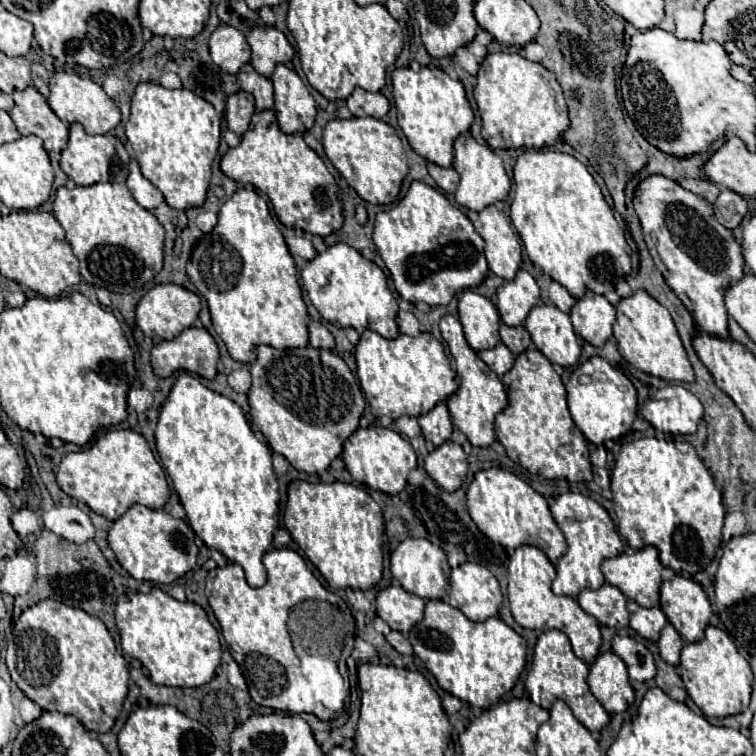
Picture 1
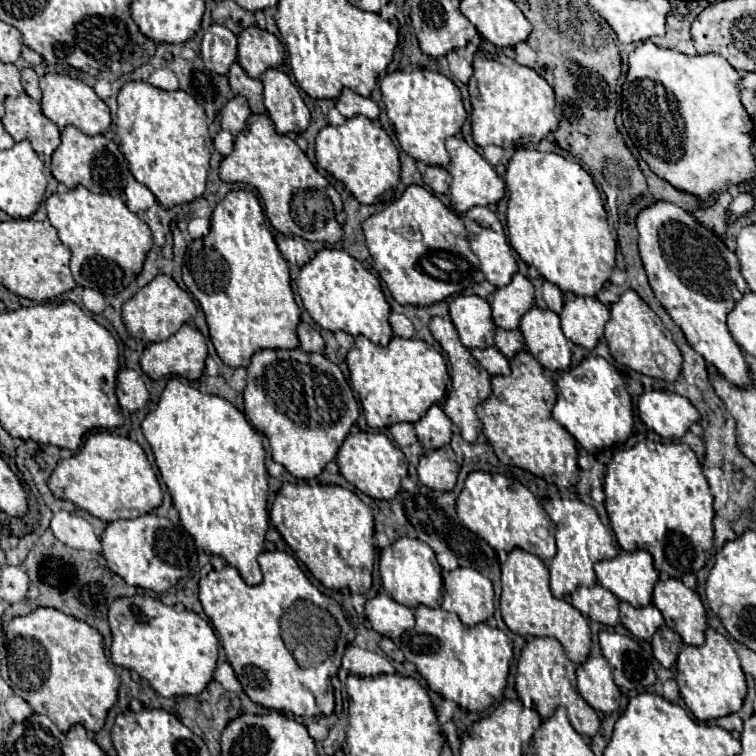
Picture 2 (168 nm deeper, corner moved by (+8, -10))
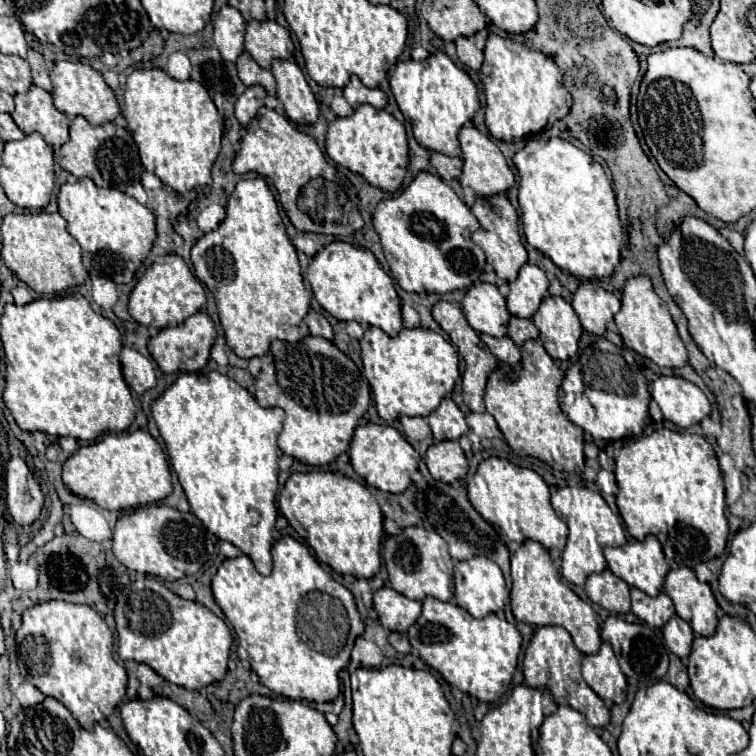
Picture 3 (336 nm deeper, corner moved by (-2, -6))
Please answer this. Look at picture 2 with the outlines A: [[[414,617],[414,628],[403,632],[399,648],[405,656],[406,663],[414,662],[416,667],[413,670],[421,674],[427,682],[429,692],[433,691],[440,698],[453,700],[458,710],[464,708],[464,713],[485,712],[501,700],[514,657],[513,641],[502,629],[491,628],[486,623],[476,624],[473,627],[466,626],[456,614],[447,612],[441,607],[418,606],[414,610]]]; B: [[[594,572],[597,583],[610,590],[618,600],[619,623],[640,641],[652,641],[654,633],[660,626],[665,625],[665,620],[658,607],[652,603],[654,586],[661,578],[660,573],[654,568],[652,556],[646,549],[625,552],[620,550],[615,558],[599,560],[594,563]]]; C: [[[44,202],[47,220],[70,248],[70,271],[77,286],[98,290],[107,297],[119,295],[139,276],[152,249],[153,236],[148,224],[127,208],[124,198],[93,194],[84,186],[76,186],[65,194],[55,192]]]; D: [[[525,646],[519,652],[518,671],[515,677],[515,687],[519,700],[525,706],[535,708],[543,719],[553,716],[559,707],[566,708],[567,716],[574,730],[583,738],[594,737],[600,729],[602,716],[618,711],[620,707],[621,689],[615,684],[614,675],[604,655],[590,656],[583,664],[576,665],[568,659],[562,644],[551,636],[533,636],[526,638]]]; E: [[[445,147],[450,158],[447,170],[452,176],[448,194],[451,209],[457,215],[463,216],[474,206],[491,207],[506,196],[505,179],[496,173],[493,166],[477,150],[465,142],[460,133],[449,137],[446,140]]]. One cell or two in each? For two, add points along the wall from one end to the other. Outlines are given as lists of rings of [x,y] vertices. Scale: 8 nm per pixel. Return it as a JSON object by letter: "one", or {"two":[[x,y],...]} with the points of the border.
{"A":"one","B":{"two":[[621,601],[627,601],[636,607],[651,603]]},"C":"one","D":{"two":[[577,665],[575,667],[577,691],[601,716]]},"E":"one"}

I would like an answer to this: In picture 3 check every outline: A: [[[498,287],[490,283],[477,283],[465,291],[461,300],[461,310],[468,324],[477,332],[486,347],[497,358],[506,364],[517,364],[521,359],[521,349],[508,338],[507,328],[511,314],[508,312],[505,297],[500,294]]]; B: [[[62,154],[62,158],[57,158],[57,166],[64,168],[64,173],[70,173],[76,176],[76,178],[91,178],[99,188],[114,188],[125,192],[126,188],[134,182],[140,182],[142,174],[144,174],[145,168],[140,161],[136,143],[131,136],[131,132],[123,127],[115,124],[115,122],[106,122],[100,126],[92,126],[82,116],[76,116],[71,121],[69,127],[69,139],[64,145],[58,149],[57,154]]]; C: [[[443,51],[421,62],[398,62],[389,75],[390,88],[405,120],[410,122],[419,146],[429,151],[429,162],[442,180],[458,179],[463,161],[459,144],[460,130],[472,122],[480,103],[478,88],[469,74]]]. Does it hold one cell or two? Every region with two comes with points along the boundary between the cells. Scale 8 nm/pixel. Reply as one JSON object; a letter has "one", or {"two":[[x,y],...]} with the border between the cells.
{"A":{"two":[[480,335],[482,333],[493,337],[506,335]]},"B":"one","C":{"two":[[429,151],[433,150],[446,155],[460,157]]}}

